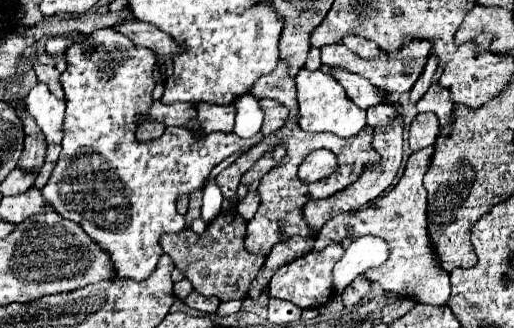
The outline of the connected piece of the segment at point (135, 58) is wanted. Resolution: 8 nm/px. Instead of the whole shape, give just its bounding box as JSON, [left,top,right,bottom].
[41,29,261,281]

